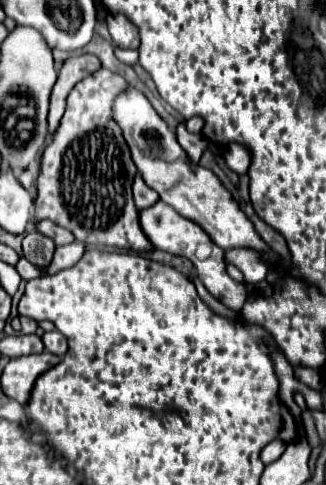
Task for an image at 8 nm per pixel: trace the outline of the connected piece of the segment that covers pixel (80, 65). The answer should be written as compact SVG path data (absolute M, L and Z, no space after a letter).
M81 54L81 56L71 56L65 60L63 68L59 70L59 78L53 86L51 92L51 108L49 108L49 140L53 138L59 120L65 110L65 98L71 92L71 88L83 80L85 76L93 74L95 70L101 68L101 60L95 54Z

